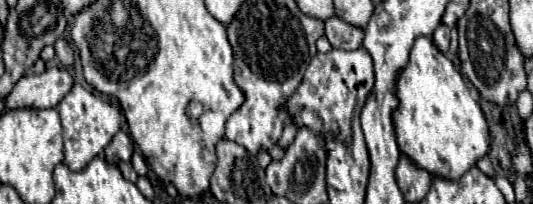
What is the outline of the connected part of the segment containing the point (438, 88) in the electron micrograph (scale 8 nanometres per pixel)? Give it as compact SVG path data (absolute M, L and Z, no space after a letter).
M420 37L412 45L410 61L396 79L400 107L394 115L400 151L420 169L434 177L458 181L490 149L488 121L466 87L460 71L446 59L432 39Z

